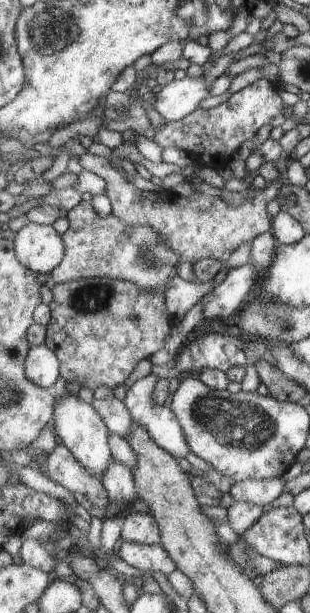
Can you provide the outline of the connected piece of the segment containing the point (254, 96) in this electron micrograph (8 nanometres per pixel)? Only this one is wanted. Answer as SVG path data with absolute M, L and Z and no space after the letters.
M260 78L212 109L197 108L179 121L166 122L160 130L155 130L154 140L162 148L183 149L201 167L225 169L229 167L233 153L239 151L243 143L253 139L261 127L265 125L269 125L271 129L280 127L286 120L285 111L287 111L287 104L277 93L276 82L271 81L270 78Z

